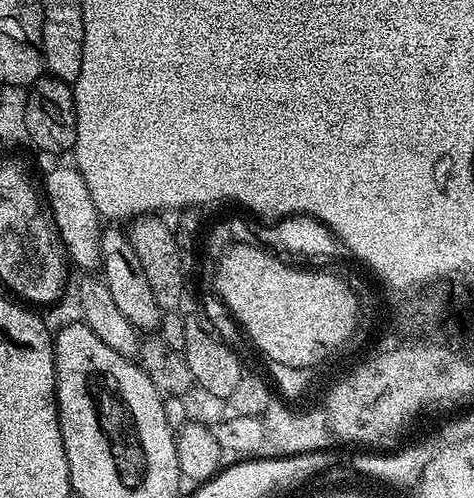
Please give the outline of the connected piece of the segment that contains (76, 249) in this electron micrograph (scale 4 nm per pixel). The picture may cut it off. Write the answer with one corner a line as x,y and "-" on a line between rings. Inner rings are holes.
74,167
68,169
52,169
44,181
43,192
46,194
46,205
50,216
60,233
60,238
66,250
66,256
73,266
80,271
92,271
101,264
100,235
102,218
94,207
94,199
90,199
90,191
86,187
86,179

